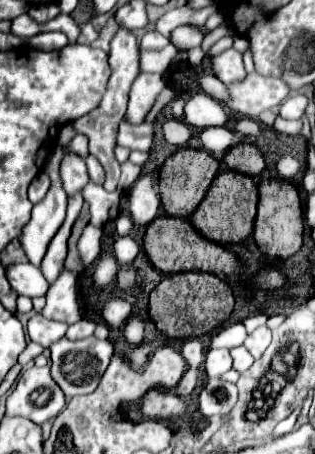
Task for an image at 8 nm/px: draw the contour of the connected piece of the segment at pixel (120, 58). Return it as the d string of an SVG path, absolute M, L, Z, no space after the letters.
M119 27L115 37L111 39L111 51L109 51L109 65L111 65L111 79L109 79L109 85L107 85L107 91L103 95L103 101L97 109L93 109L89 115L83 115L79 121L73 121L75 129L79 133L85 133L89 137L89 151L91 155L95 155L105 173L107 173L107 179L105 179L105 191L115 191L117 189L117 181L119 181L119 163L113 155L113 147L115 147L115 139L117 139L117 127L127 111L127 99L129 99L129 91L131 91L131 85L133 81L137 79L137 75L141 73L139 69L139 45L137 45L137 39L135 35L125 29L125 27Z

